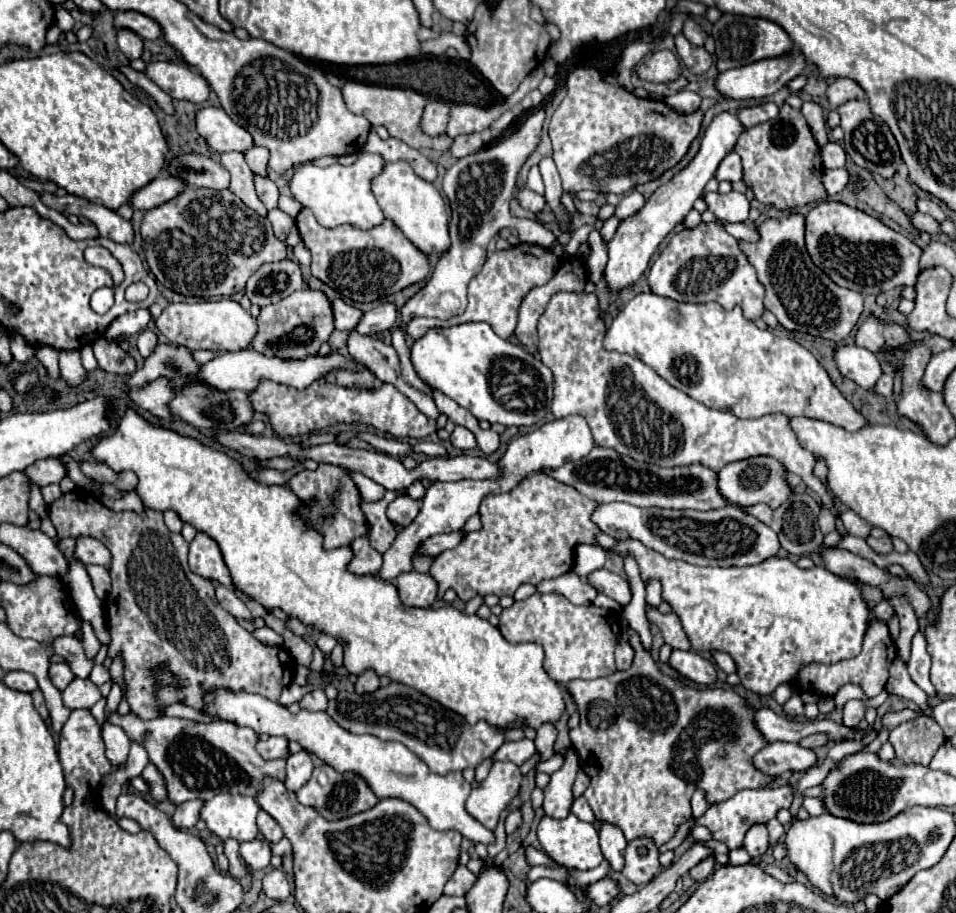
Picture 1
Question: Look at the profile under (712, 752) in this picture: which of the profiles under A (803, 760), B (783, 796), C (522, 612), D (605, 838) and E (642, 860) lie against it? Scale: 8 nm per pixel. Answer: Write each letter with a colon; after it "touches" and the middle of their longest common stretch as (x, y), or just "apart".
A: touches (758, 768)
B: touches (738, 791)
C: touches (590, 678)
D: touches (618, 827)
E: touches (647, 838)

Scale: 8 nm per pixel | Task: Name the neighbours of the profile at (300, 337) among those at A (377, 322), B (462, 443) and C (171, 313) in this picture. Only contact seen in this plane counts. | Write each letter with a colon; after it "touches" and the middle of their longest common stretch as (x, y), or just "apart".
A: apart
B: apart
C: touches (256, 332)

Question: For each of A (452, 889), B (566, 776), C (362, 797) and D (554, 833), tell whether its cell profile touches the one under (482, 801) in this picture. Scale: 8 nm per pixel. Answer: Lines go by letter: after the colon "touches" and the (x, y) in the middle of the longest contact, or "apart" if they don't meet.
A: apart
B: apart
C: apart
D: apart

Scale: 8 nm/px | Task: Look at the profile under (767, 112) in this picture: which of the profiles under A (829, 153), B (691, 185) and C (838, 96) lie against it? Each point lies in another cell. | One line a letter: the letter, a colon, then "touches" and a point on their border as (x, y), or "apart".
A: apart
B: touches (739, 121)
C: apart

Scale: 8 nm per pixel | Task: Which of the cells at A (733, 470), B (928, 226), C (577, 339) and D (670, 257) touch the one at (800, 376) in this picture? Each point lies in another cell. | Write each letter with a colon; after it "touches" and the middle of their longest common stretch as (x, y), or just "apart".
A: apart
B: apart
C: touches (683, 391)
D: touches (703, 302)

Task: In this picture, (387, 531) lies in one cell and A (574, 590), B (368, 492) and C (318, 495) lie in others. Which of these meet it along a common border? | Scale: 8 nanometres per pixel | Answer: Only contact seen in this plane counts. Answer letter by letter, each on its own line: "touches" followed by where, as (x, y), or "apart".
A: apart
B: touches (375, 501)
C: touches (365, 516)

